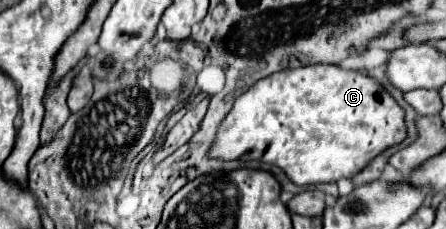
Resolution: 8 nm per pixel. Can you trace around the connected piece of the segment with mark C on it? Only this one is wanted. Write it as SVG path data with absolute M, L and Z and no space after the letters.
M307 65L273 73L245 91L235 101L225 121L221 121L207 157L221 161L237 159L243 163L259 161L263 165L279 167L295 185L317 185L355 175L375 155L403 139L403 109L377 81L359 71L341 69L337 65Z

